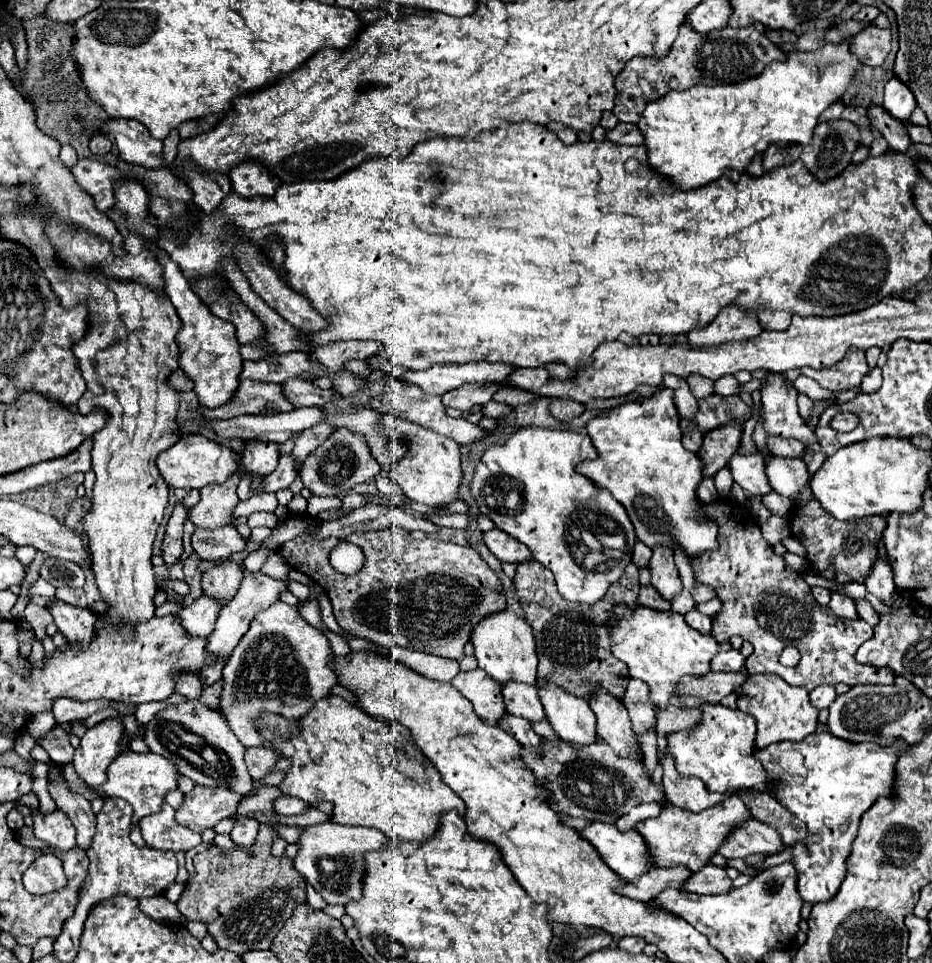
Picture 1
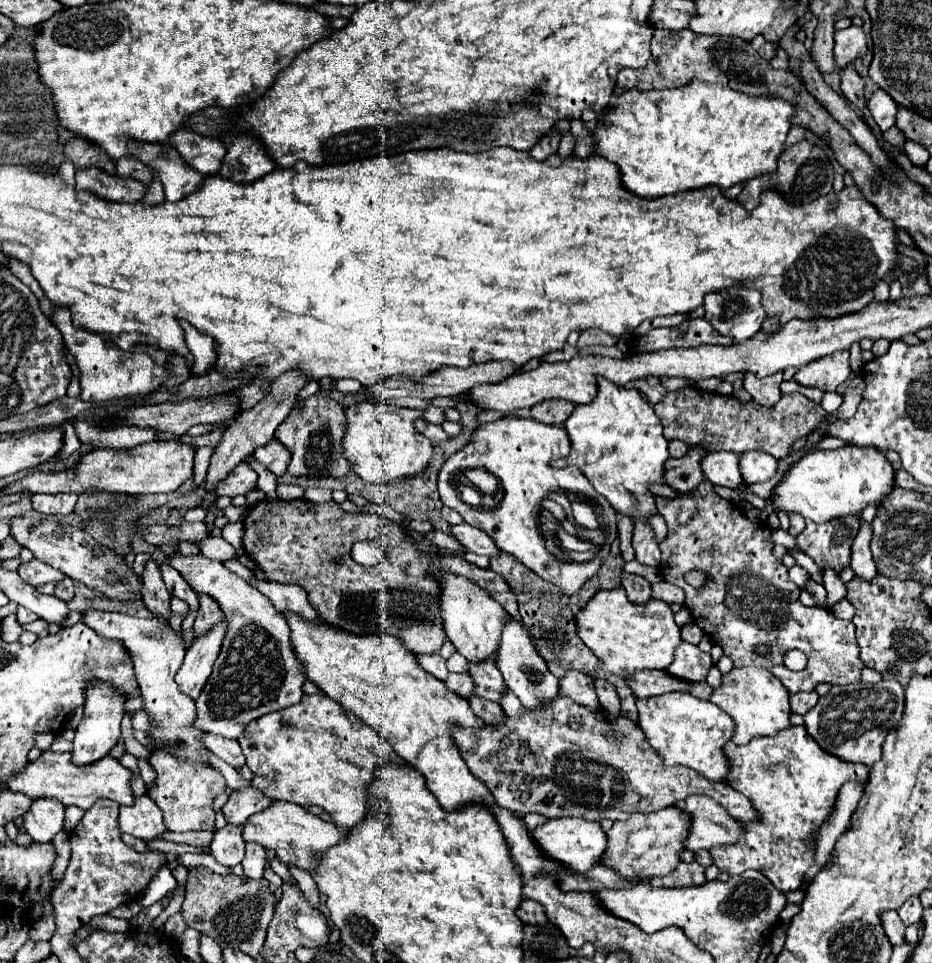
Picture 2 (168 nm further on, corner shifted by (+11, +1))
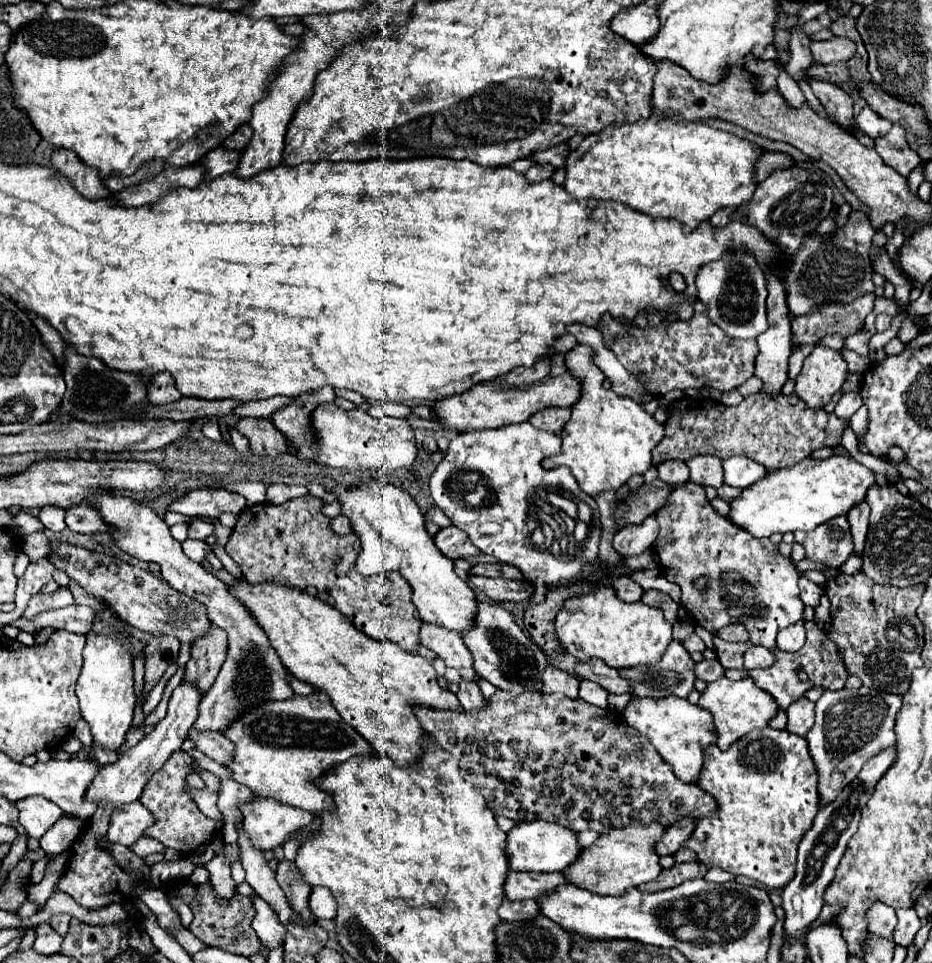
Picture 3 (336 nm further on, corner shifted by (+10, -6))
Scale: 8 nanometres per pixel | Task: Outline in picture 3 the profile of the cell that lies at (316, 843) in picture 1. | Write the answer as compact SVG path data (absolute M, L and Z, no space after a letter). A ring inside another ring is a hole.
M254 795L254 799L250 799L248 803L242 803L240 811L250 841L256 849L262 851L284 845L290 833L294 833L302 825L312 823L314 819L314 815L304 809L282 805L278 801L270 801L258 795Z

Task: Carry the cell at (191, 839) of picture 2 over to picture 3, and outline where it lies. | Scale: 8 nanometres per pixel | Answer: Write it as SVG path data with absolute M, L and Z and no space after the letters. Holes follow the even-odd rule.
M143 836L135 842L130 849L138 857L143 858L152 853L162 853L164 852L165 847L160 842Z

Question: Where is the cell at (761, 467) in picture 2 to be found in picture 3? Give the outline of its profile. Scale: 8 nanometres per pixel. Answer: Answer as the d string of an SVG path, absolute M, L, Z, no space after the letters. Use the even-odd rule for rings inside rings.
M730 457L722 461L722 467L724 467L724 483L740 489L754 485L768 473L762 465L750 461L748 457Z

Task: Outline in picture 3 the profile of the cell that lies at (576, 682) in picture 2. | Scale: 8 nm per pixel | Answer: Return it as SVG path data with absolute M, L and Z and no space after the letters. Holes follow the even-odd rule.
M546 665L542 671L542 693L562 693L570 699L576 699L579 685L579 679L554 665Z

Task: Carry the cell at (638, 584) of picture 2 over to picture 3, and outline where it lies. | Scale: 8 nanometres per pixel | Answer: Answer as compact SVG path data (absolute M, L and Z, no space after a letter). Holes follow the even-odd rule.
M628 575L618 577L618 581L614 581L612 587L616 589L616 595L618 595L622 601L626 601L626 603L640 601L642 591L644 591L644 589L642 589L636 581L632 581L632 577L628 577Z

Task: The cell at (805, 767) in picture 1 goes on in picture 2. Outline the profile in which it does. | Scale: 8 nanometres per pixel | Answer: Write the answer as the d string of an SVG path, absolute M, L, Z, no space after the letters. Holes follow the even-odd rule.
M791 726L777 736L757 736L745 746L729 742L723 750L731 764L727 784L753 802L761 820L747 824L747 834L737 844L711 850L715 866L729 876L759 870L781 892L801 890L805 872L813 866L813 842L817 842L821 824L833 812L841 786L845 782L865 784L869 768L857 762L841 762L835 754L821 750L803 726Z

